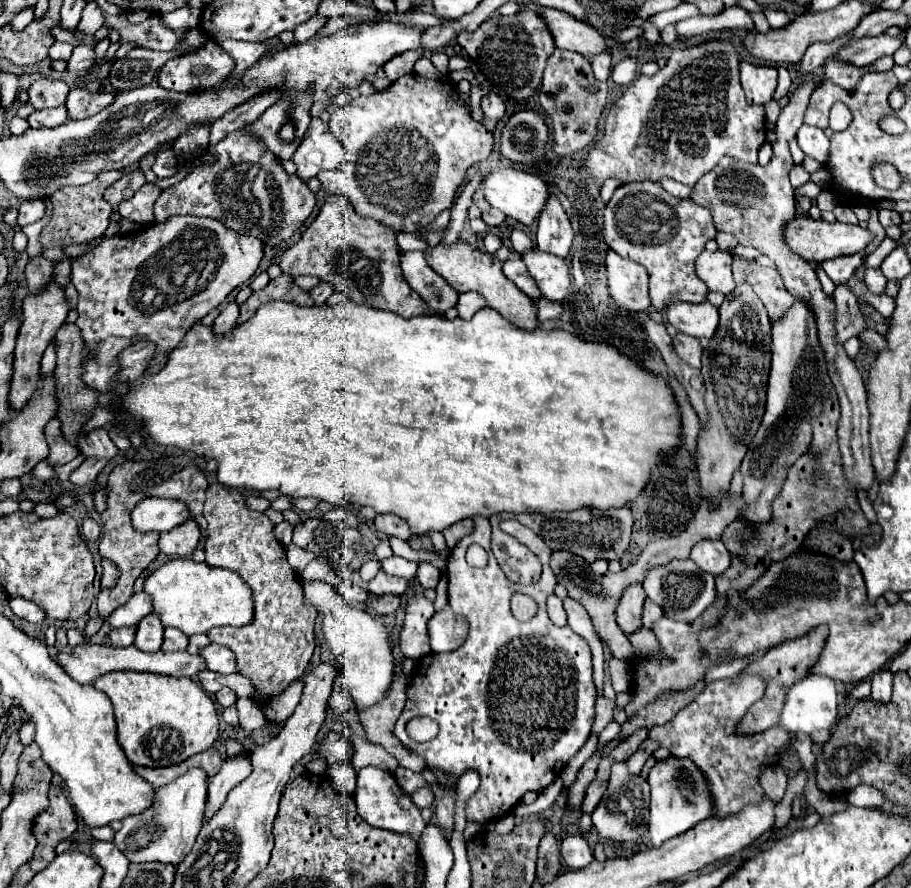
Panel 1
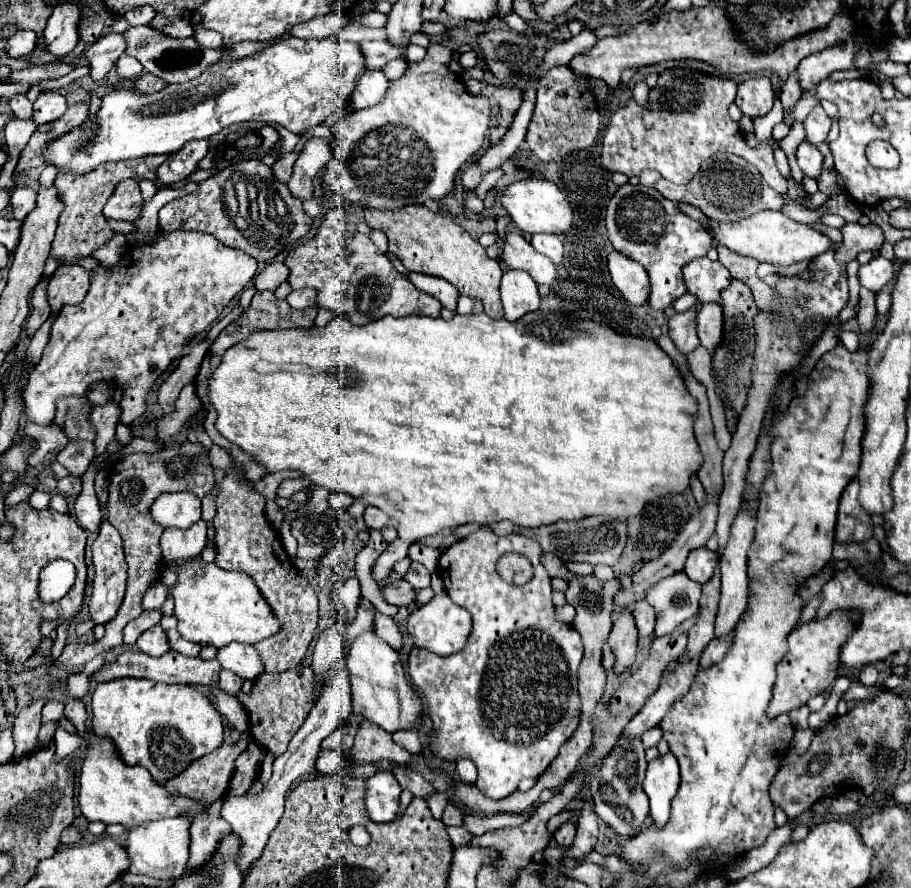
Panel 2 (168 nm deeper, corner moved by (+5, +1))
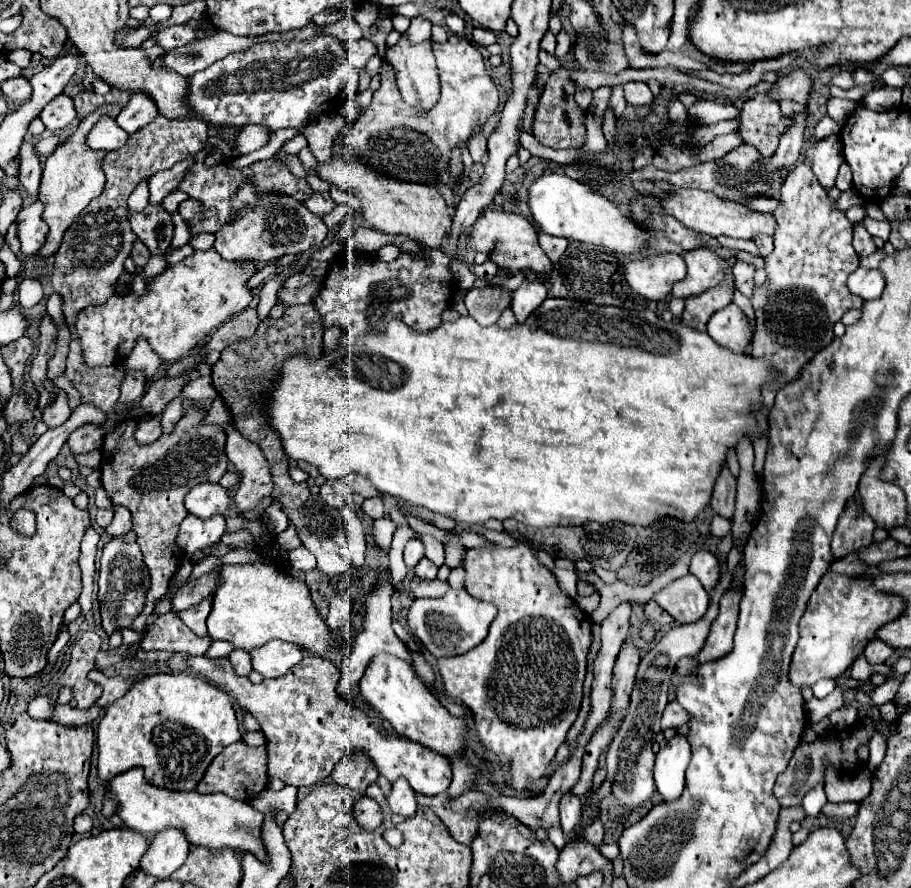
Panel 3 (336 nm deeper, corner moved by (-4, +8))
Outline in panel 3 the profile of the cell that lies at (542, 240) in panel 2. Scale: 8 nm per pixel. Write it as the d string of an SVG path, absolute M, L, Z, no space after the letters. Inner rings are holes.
M539 232L539 244L543 246L545 254L557 262L561 258L561 254L567 250L567 240L565 238L557 238L557 236L549 236L545 232Z

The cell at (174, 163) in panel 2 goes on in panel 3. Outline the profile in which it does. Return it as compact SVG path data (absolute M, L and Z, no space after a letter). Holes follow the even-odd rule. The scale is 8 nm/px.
M183 160L179 164L175 164L173 168L167 168L163 172L157 172L151 180L149 180L149 192L151 192L151 198L149 202L153 204L161 204L161 200L167 196L167 192L175 190L179 186L179 182L183 180L183 176L187 174L187 170L191 168L195 160Z

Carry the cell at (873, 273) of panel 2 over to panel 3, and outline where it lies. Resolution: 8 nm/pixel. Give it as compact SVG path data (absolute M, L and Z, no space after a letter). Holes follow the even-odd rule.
M857 268L849 276L847 286L853 294L861 296L863 300L875 300L885 290L885 276L879 268Z

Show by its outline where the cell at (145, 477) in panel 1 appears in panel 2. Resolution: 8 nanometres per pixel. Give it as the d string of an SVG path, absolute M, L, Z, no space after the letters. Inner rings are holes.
M186 441L182 447L162 449L154 455L154 459L150 459L150 455L146 453L126 455L108 467L108 479L108 521L120 531L124 539L124 553L128 561L128 589L118 615L106 623L106 635L98 641L102 649L114 649L122 645L122 627L126 627L130 619L142 615L142 597L160 579L162 553L159 539L164 528L151 519L150 507L154 499L162 493L172 491L190 491L198 497L204 497L216 485L208 449L200 443L190 441Z

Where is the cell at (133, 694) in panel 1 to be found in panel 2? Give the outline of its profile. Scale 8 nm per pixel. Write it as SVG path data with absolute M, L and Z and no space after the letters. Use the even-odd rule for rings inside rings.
M114 679L100 683L92 695L92 731L96 737L112 739L120 759L126 765L142 765L150 771L152 779L164 783L180 775L186 765L214 751L224 741L224 725L220 713L212 707L210 699L192 685L166 685L148 679Z

